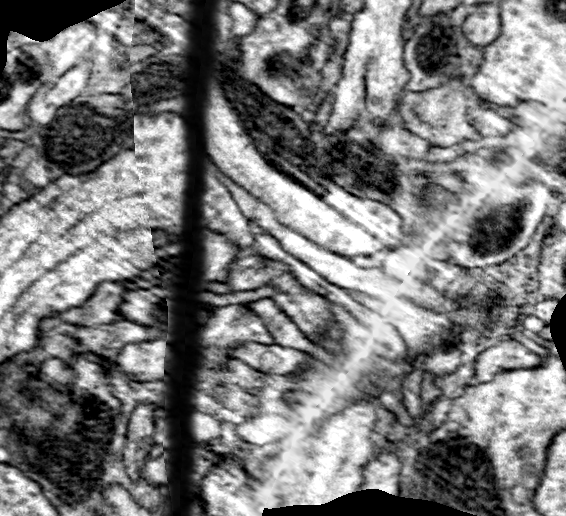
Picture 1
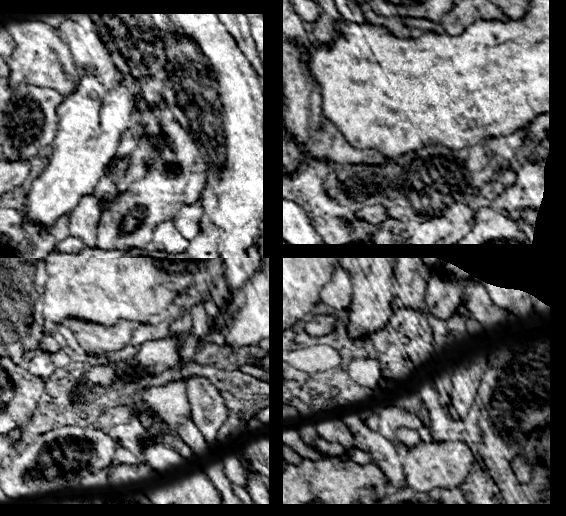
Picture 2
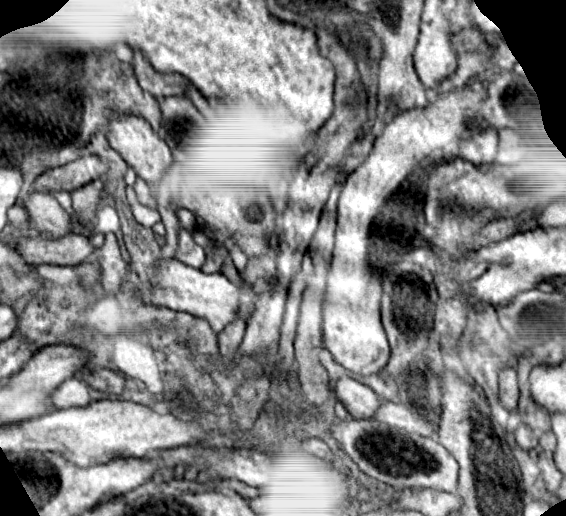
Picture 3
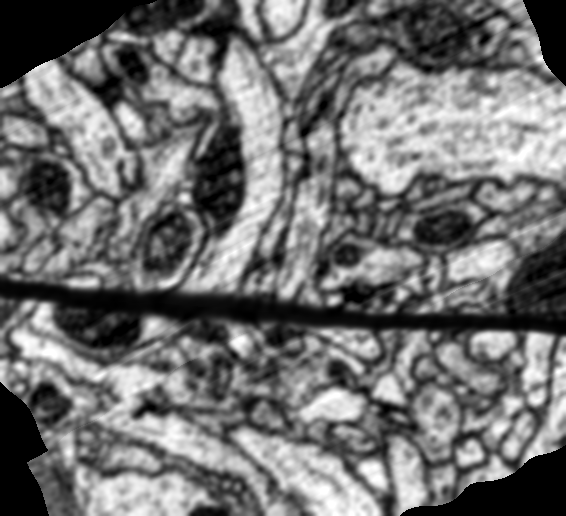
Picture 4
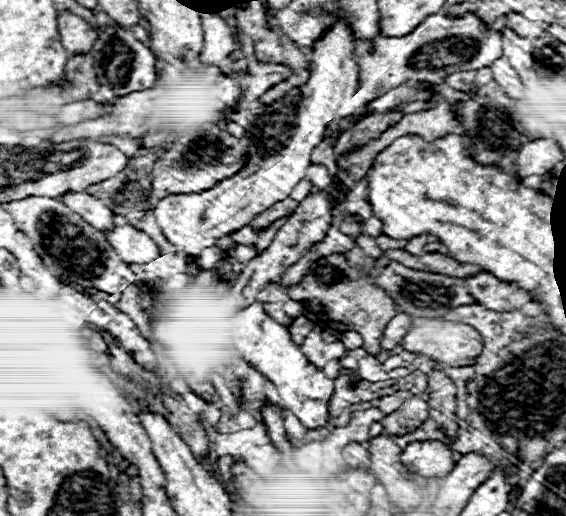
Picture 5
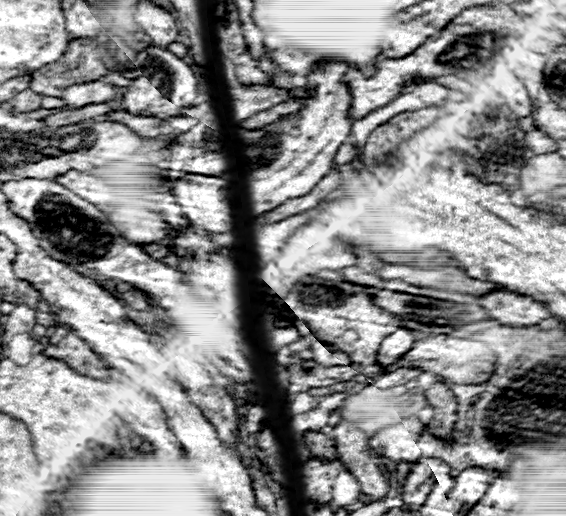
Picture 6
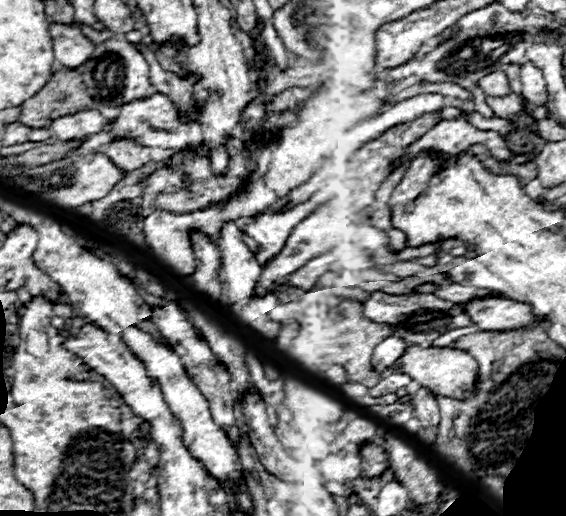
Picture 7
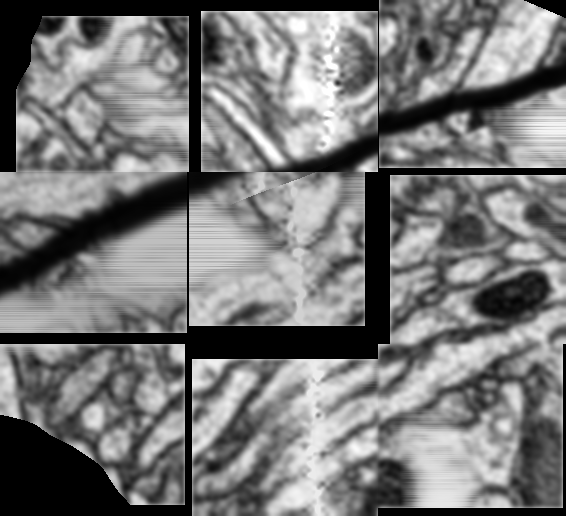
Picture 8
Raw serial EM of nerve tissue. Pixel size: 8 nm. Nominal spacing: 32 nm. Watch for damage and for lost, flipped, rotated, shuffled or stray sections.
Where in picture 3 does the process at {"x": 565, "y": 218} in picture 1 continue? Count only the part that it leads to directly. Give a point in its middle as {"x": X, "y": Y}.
{"x": 438, "y": 506}

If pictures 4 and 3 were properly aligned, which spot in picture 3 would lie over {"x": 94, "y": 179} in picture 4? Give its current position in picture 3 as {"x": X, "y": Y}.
{"x": 502, "y": 292}

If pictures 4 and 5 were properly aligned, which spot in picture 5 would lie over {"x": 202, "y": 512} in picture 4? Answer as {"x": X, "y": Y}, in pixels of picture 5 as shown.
{"x": 91, "y": 474}

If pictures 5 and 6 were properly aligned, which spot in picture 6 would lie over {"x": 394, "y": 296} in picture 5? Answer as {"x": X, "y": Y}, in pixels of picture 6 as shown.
{"x": 391, "y": 314}

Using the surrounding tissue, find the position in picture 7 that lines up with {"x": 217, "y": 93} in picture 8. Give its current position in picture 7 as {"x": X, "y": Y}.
{"x": 434, "y": 98}

